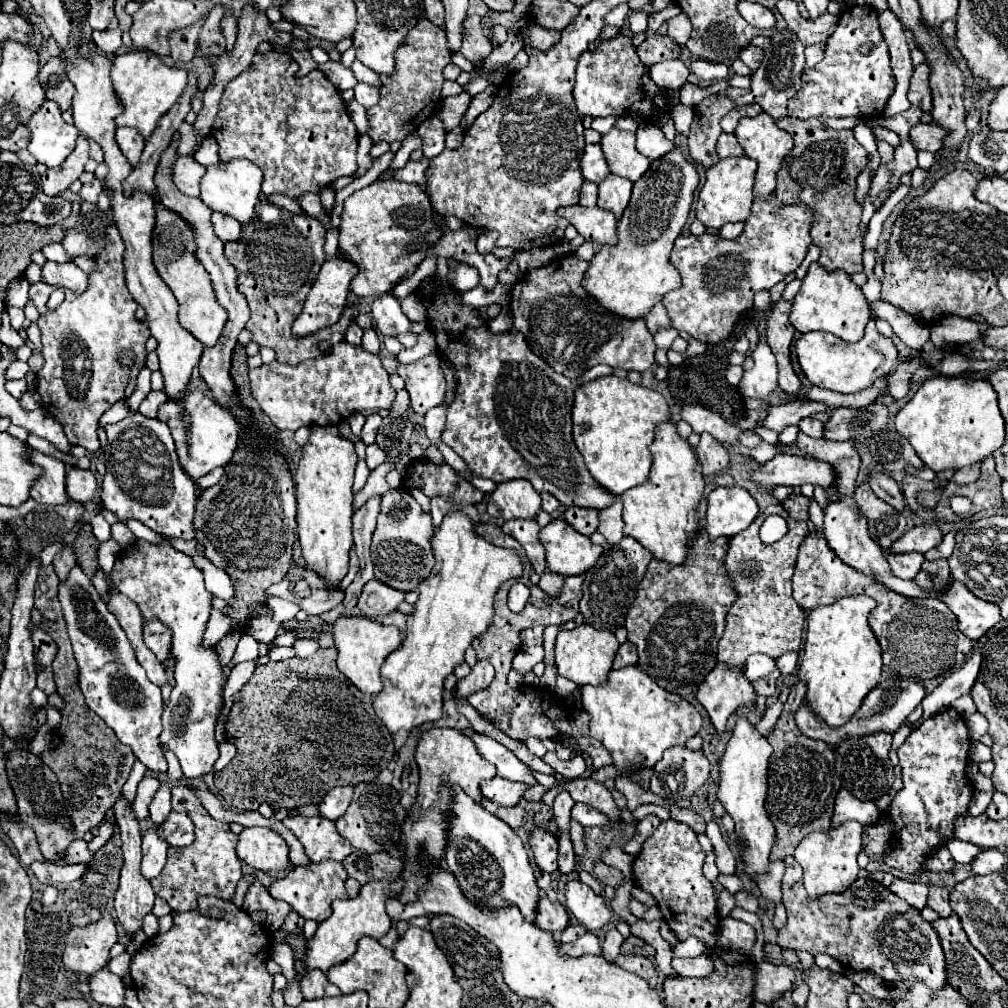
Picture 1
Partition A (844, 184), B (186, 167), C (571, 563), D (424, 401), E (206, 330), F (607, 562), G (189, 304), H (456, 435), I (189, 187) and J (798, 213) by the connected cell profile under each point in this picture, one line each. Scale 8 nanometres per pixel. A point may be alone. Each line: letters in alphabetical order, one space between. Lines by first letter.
A
B I
C
D
E G
F
H
J

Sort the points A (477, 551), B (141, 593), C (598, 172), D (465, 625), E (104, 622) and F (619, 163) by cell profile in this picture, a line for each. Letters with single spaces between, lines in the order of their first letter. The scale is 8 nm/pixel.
A D
B
C
E
F

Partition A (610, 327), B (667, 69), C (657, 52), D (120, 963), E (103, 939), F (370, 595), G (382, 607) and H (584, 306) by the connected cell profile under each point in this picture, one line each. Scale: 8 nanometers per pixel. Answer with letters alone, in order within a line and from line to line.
A H
B
C
D
E
F G

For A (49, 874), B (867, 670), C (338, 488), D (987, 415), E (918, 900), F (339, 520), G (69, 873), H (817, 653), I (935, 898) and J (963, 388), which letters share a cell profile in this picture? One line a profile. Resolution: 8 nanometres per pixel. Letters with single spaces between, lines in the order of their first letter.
A G
B H
C F
D J
E
I

